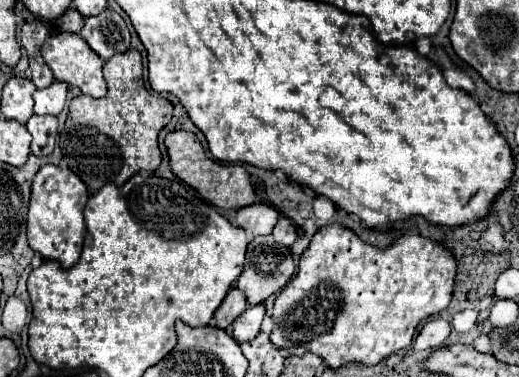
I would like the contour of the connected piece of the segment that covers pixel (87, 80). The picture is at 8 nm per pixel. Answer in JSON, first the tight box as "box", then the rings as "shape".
{"box":[41,31,107,97],"shape":[[[65,31],[65,33],[49,37],[43,43],[41,53],[43,53],[43,59],[47,61],[49,69],[53,71],[55,79],[65,81],[69,85],[75,85],[75,87],[81,89],[81,93],[91,95],[91,97],[103,97],[107,93],[107,85],[105,85],[105,79],[103,79],[103,73],[101,73],[101,67],[103,67],[105,61],[77,33]]]}

